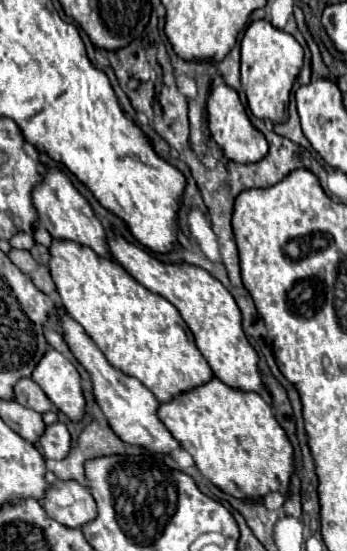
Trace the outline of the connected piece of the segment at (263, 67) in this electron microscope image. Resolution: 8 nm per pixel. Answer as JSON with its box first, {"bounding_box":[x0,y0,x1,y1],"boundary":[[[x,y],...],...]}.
{"bounding_box":[240,21,303,123],"boundary":[[[253,21],[240,42],[240,77],[247,105],[257,119],[269,119],[271,123],[287,121],[287,103],[293,83],[303,67],[303,47],[293,35],[275,29],[269,21]]]}

